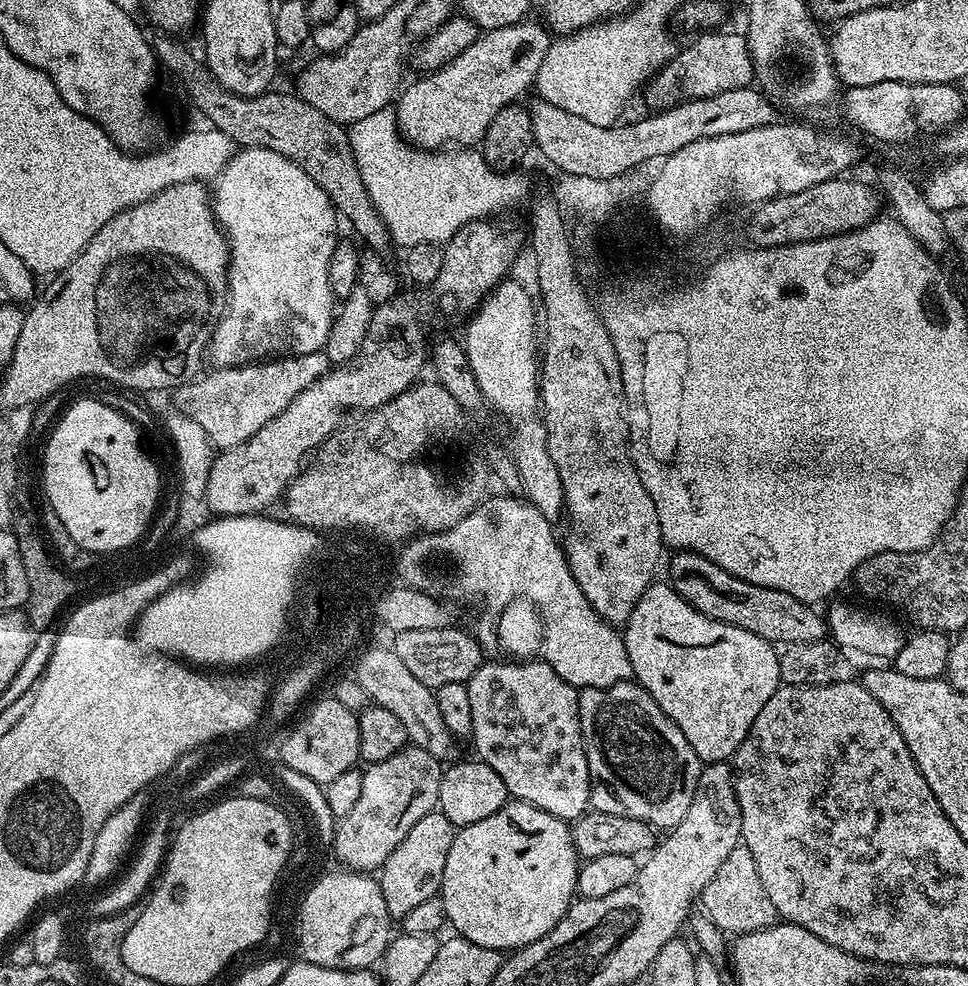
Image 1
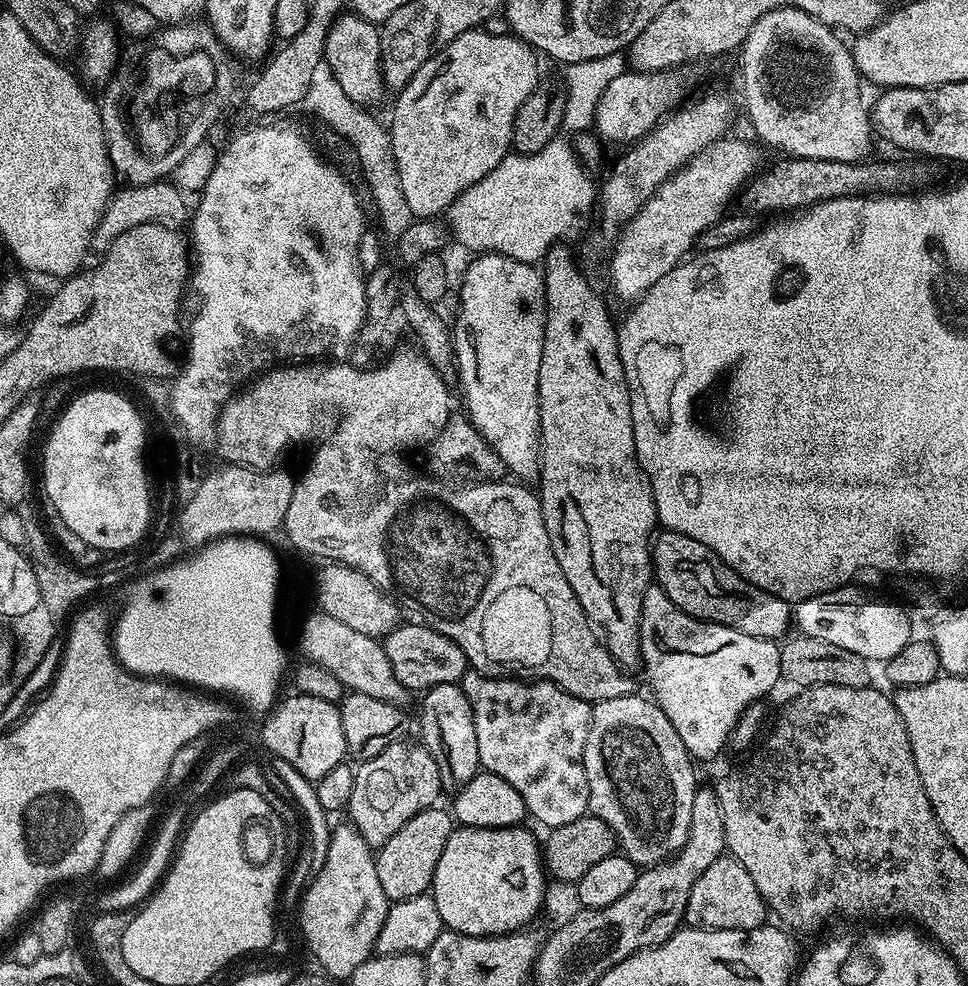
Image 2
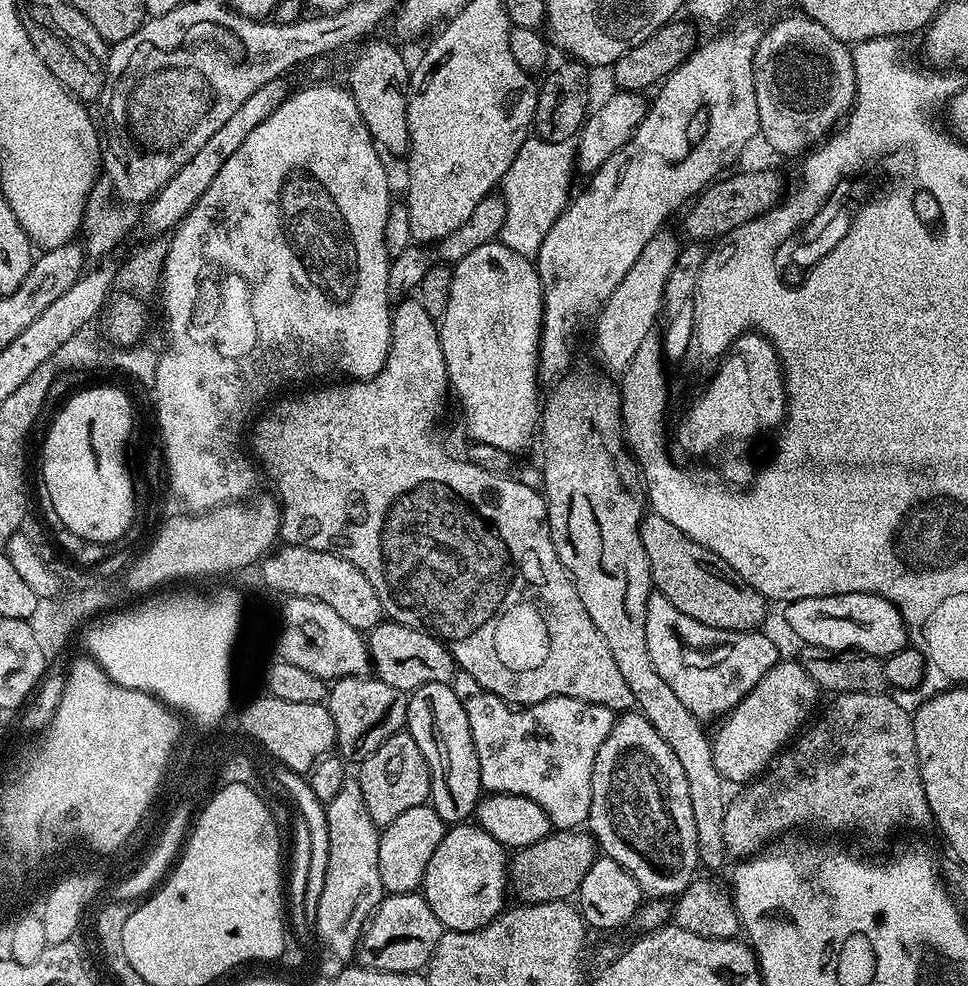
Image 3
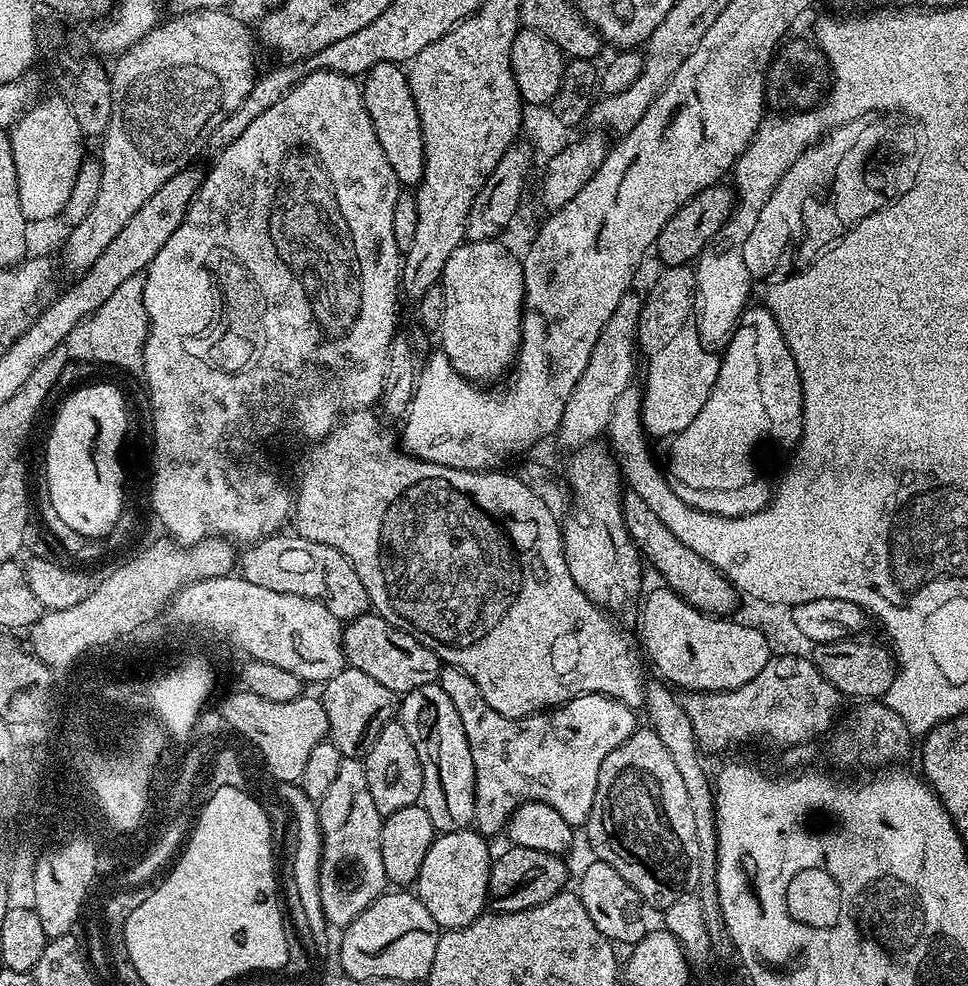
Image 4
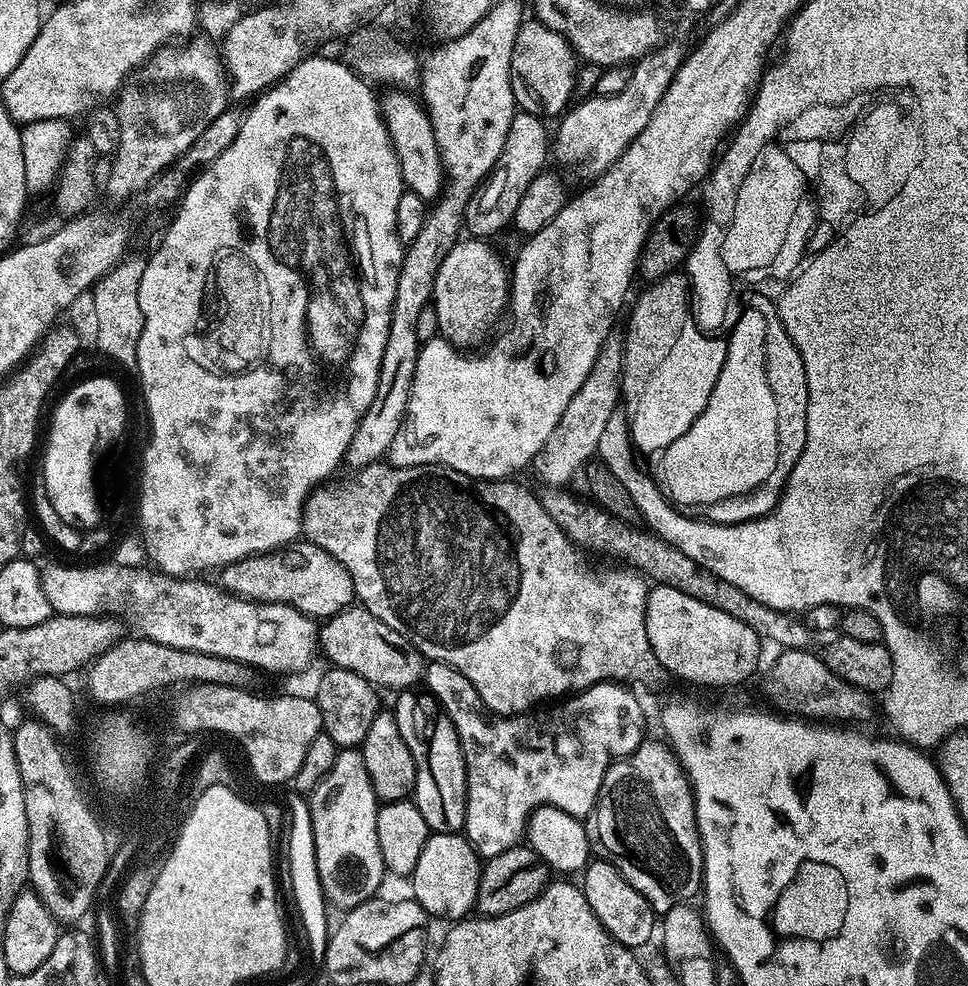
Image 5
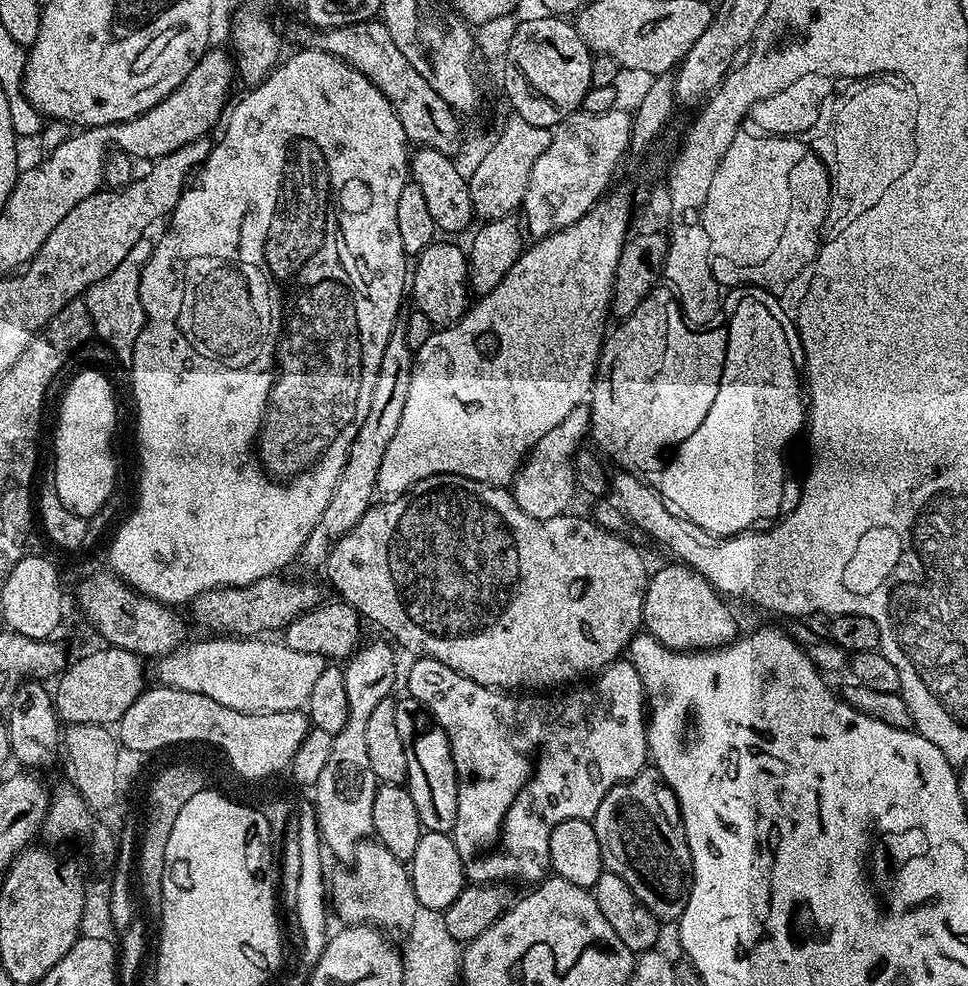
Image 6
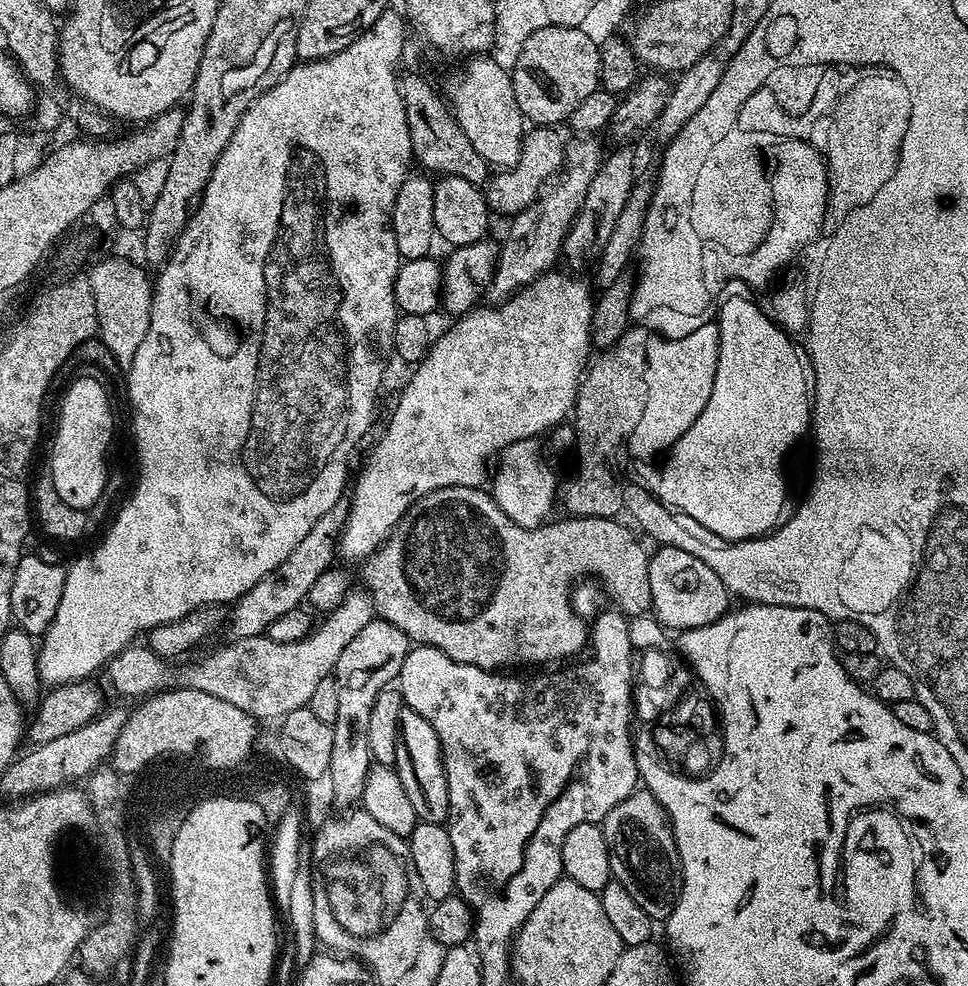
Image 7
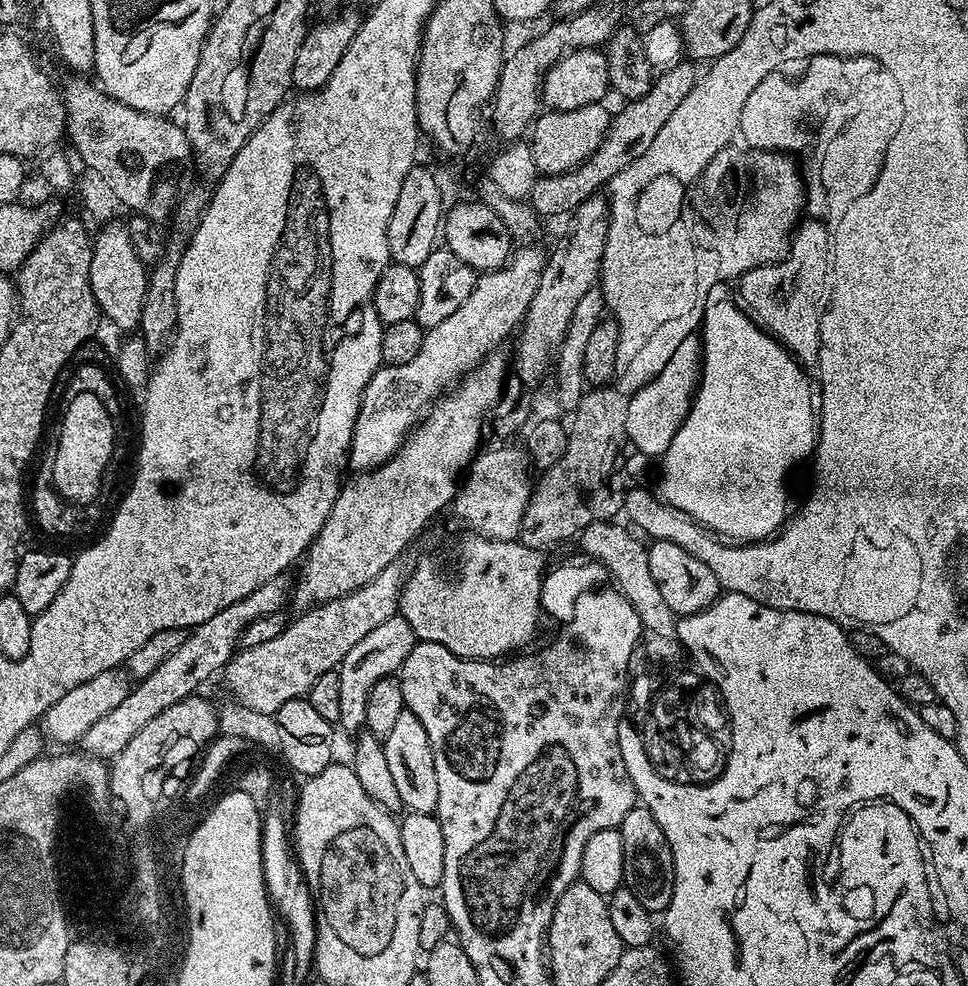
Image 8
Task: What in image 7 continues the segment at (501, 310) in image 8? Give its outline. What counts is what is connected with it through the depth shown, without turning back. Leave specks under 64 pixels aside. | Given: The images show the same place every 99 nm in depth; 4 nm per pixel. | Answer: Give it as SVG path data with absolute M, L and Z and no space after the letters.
M576 138L569 148L567 145L563 149L562 171L556 189L553 192L545 191L536 197L534 203L511 217L509 224L512 225L504 236L504 242L499 245L496 272L486 295L489 301L503 302L557 267L566 234L572 229L574 218L582 206L582 198L586 198L586 190L590 190L590 181L594 179L594 174L598 174L605 155L605 149L600 149L596 138Z

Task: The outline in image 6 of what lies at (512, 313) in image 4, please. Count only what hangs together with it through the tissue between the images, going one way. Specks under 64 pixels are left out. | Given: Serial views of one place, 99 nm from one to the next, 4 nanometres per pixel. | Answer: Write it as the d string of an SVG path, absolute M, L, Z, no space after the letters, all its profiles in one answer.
M434 242L415 257L410 272L410 296L416 299L415 311L426 314L433 326L447 326L461 320L470 307L469 257L456 244Z

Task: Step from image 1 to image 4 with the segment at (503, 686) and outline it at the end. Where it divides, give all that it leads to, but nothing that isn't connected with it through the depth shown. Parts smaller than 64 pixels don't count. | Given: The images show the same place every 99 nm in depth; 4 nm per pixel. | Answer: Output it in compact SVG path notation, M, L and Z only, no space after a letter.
M444 666L440 669L440 678L438 681L440 688L446 690L446 695L454 702L454 710L458 710L458 718L462 718L462 726L466 730L466 738L470 742L470 750L472 751L472 757L474 758L474 778L476 779L476 819L474 821L475 827L479 829L481 833L489 834L488 832L496 832L505 827L508 823L509 816L512 815L512 812L517 808L519 804L526 804L530 800L541 800L543 804L549 804L555 808L561 810L569 810L568 808L581 808L581 810L587 810L594 806L594 794L598 790L598 774L602 770L602 762L606 758L606 754L610 754L618 746L622 746L622 742L626 742L635 732L638 730L638 723L636 724L636 715L637 713L626 707L620 700L615 700L610 696L604 696L601 692L591 692L585 696L579 696L573 700L567 700L565 704L559 705L562 710L560 718L564 718L564 740L560 740L560 744L554 744L560 746L560 754L558 756L550 756L550 762L544 762L540 756L532 756L532 760L536 760L536 764L518 764L514 766L512 762L506 762L506 742L504 738L498 738L506 728L498 728L498 720L501 720L504 716L498 714L498 710L494 710L486 702L486 698L482 698L482 694L478 690L478 686L474 686L474 682L471 680L468 675L462 671L461 668L453 668L451 666Z

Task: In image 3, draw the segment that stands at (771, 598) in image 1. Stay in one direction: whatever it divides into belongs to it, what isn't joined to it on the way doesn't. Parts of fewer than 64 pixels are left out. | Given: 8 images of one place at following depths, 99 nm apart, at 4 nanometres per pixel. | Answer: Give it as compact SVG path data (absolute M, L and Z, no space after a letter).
M649 511L640 521L642 550L650 562L652 587L670 601L682 614L718 630L755 632L767 614L769 605L764 595L756 592L718 554L694 542L678 526L666 522L658 513Z

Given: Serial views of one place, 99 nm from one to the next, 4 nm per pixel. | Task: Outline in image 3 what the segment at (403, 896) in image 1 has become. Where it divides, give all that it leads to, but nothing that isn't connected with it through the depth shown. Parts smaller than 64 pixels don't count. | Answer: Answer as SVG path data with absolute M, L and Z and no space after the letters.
M431 803L410 806L410 810L398 814L394 822L383 825L378 842L378 878L382 878L385 893L397 896L403 892L416 892L423 885L426 866L438 842L442 842L446 825L432 809Z

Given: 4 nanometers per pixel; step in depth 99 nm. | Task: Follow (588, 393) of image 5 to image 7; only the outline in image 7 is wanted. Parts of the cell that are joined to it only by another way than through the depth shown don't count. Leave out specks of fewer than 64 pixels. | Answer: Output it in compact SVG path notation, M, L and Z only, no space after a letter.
M535 436L514 442L510 447L499 453L500 465L495 465L490 476L490 491L494 502L518 526L523 528L539 528L549 519L552 503L558 500L558 481L556 472L548 465L544 457L545 445Z

